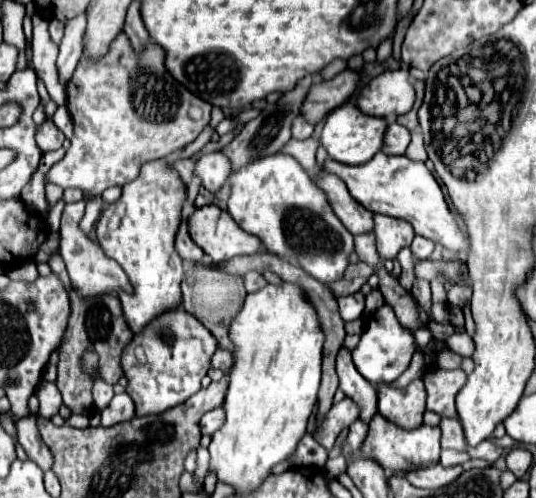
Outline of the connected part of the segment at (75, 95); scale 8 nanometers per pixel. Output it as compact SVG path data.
M120 33L120 35L114 39L114 43L110 45L108 55L102 57L100 61L90 63L90 61L86 61L86 59L80 59L80 63L78 63L78 67L76 67L76 71L74 71L74 77L72 77L72 81L70 81L68 87L66 87L66 93L68 93L68 111L70 111L72 121L74 121L74 139L72 139L72 145L70 145L70 149L66 151L64 159L58 161L58 163L46 173L46 183L60 185L62 189L76 187L76 189L88 191L88 193L90 193L90 199L92 199L94 195L100 195L104 189L108 189L108 187L112 187L112 185L126 185L126 183L134 181L134 179L138 177L138 173L140 173L140 167L142 167L146 161L164 159L164 157L172 155L174 151L184 149L184 147L186 147L188 143L192 143L192 141L200 135L200 131L208 125L208 121L210 121L210 109L212 109L210 103L206 103L206 101L198 99L196 95L192 95L184 85L180 85L180 83L166 71L166 67L164 67L164 51L162 51L158 45L150 43L142 55L136 55L134 49L132 49L132 45L130 45L130 41L126 39L124 33Z

